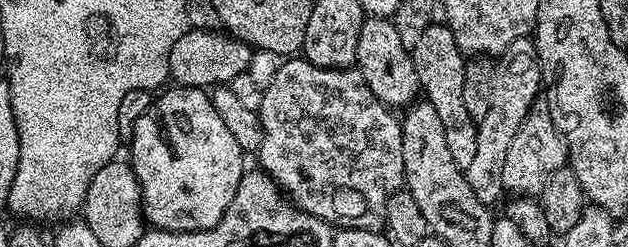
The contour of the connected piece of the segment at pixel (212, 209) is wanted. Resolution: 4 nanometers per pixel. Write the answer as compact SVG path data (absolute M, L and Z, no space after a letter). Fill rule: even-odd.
M171 87L163 92L167 91L168 93L163 93L160 97L158 94L152 100L151 106L145 111L145 115L141 115L141 119L137 119L137 127L133 127L133 139L129 142L129 149L131 149L129 164L137 175L139 186L143 192L143 215L156 229L178 229L180 231L184 229L211 229L225 215L229 203L233 203L233 195L237 195L237 187L245 172L245 166L243 166L245 154L237 143L237 139L233 139L229 127L225 127L221 115L217 115L217 107L213 107L210 92L190 87Z

